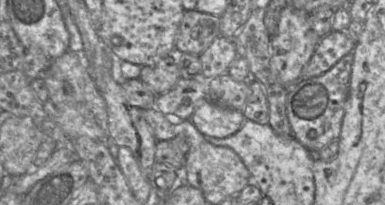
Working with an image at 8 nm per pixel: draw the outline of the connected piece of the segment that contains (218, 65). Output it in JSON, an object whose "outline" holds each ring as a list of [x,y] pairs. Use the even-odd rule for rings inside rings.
{"outline":[[[219,36],[199,57],[202,64],[201,74],[213,78],[228,73],[229,66],[238,56],[231,39]]]}

